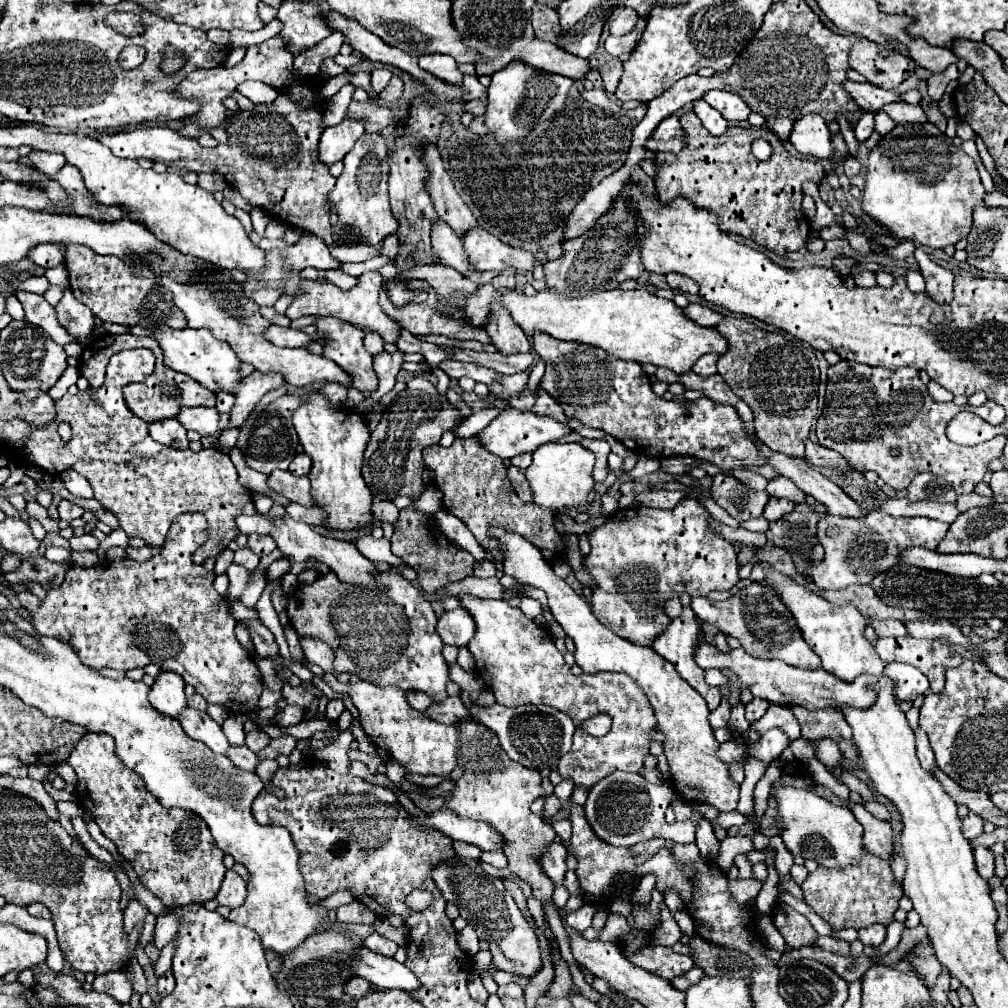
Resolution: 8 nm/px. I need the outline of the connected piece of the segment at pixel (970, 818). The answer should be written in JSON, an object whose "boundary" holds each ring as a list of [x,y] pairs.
{"boundary":[[[970,812],[970,814],[962,820],[962,834],[964,834],[964,838],[968,838],[968,840],[978,838],[978,836],[982,834],[982,824],[984,824],[984,820],[982,820],[980,816],[976,816],[976,814]]]}

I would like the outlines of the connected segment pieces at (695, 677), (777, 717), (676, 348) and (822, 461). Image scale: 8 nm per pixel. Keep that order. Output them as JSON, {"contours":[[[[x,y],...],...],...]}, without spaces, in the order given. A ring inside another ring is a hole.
{"contours":[[[[684,606],[684,608],[682,608],[682,614],[680,614],[678,618],[672,618],[672,622],[670,622],[668,628],[666,628],[666,632],[662,632],[662,634],[654,640],[652,650],[658,652],[658,654],[660,654],[662,658],[666,658],[668,662],[672,662],[674,668],[678,670],[678,674],[680,674],[694,690],[698,690],[698,692],[702,694],[702,698],[708,702],[708,708],[710,708],[710,710],[716,710],[718,704],[720,704],[720,690],[718,690],[718,688],[712,688],[712,686],[708,686],[708,684],[704,682],[704,670],[702,670],[702,668],[696,664],[696,660],[694,660],[694,654],[696,654],[696,648],[698,648],[700,642],[702,642],[700,622],[696,620],[696,614],[692,612],[692,608],[690,608],[690,606]]],[[[772,704],[766,714],[752,724],[752,728],[756,728],[760,734],[764,734],[766,730],[772,730],[772,728],[780,728],[786,732],[786,736],[790,740],[796,740],[800,738],[800,724],[798,720],[794,718],[792,710],[786,708],[786,706],[778,706],[778,704]]],[[[482,284],[472,294],[460,296],[460,292],[454,292],[450,298],[438,296],[438,300],[442,302],[442,306],[438,308],[440,314],[454,318],[454,312],[460,312],[460,318],[468,328],[486,328],[492,304],[502,302],[512,320],[522,328],[526,336],[544,332],[556,340],[604,348],[608,356],[616,356],[622,360],[664,366],[676,374],[688,372],[702,354],[724,354],[728,346],[728,342],[724,340],[724,336],[720,336],[720,332],[716,332],[716,328],[698,326],[696,322],[688,320],[672,300],[658,298],[648,290],[624,292],[616,288],[592,292],[590,296],[582,298],[568,298],[550,288],[538,290],[534,296],[528,296],[516,288],[500,292],[492,288],[492,284]],[[452,298],[456,300],[456,304],[452,302]]],[[[810,438],[804,440],[804,446],[806,446],[806,460],[814,466],[822,466],[822,468],[832,468],[832,466],[840,466],[844,472],[850,470],[848,462],[834,450],[828,450],[820,444],[814,444]]]]}

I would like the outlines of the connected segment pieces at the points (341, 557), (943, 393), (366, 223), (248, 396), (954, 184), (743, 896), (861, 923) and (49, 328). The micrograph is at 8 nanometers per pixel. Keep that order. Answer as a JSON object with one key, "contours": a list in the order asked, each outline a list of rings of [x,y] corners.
{"contours":[[[[266,514],[268,520],[276,522],[276,528],[272,532],[272,538],[276,542],[276,548],[284,554],[284,558],[292,558],[292,562],[306,562],[308,558],[314,558],[318,562],[324,562],[342,582],[348,584],[362,584],[366,588],[374,586],[374,564],[364,558],[358,548],[352,542],[344,542],[344,540],[336,540],[336,538],[328,538],[318,534],[310,524],[304,524],[300,520],[292,520],[288,514],[284,514],[282,518],[274,518],[272,514]]],[[[930,380],[928,382],[928,394],[932,396],[932,400],[936,400],[936,402],[950,402],[954,396],[944,388],[944,386],[940,386],[936,380]]],[[[362,134],[354,146],[344,156],[344,172],[338,176],[336,186],[330,192],[330,200],[334,204],[332,210],[332,226],[334,236],[338,240],[346,240],[348,232],[362,234],[368,244],[378,244],[388,234],[394,234],[398,230],[398,220],[390,210],[388,192],[388,146],[386,138],[382,134]]],[[[252,372],[250,376],[246,376],[236,392],[236,404],[230,412],[230,426],[242,426],[242,422],[248,418],[248,414],[252,412],[252,408],[256,406],[256,402],[268,394],[270,390],[280,388],[282,384],[286,384],[284,376],[280,374],[264,374],[264,372]]],[[[932,122],[896,124],[896,128],[882,136],[882,140],[870,150],[864,180],[866,186],[862,194],[862,210],[892,236],[926,244],[930,248],[944,248],[966,238],[972,228],[972,208],[984,204],[984,186],[980,182],[976,162],[962,148],[956,148],[952,138],[940,132]]],[[[742,878],[730,880],[730,892],[742,904],[748,904],[750,900],[754,900],[758,896],[760,888],[762,888],[762,882],[754,880],[754,878],[750,878],[750,880],[742,880]]],[[[864,850],[860,862],[854,866],[846,866],[846,868],[818,866],[802,882],[802,892],[804,892],[806,904],[820,918],[824,918],[834,930],[842,930],[842,928],[860,930],[860,928],[868,928],[870,924],[888,926],[894,920],[898,900],[904,894],[900,884],[894,882],[890,862],[868,850]]],[[[24,292],[24,312],[26,312],[26,320],[34,326],[44,328],[52,340],[56,340],[58,344],[66,344],[72,342],[74,338],[60,326],[60,322],[56,320],[56,312],[54,308],[44,300],[44,296],[40,294],[32,294],[32,292]]]]}

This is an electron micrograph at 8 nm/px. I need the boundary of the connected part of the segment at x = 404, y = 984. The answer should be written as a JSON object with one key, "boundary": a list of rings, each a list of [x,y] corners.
{"boundary":[[[362,946],[352,962],[354,972],[362,978],[366,978],[372,986],[386,988],[386,990],[404,990],[414,992],[420,988],[420,980],[400,962],[394,958],[386,958],[382,954],[376,954]]]}

